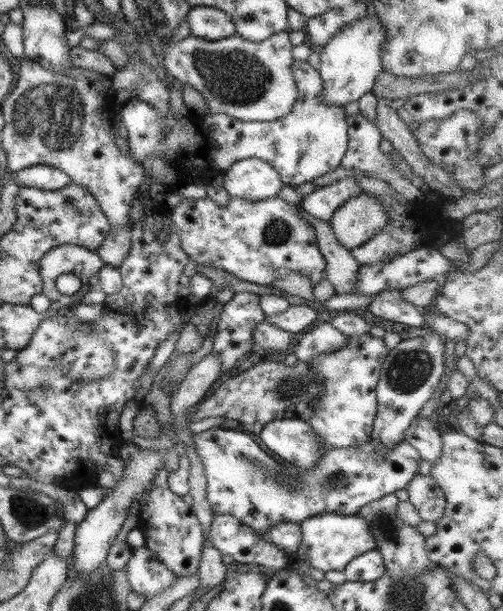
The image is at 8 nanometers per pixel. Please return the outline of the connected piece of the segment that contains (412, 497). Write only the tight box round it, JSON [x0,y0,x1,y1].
[406,473,445,522]

